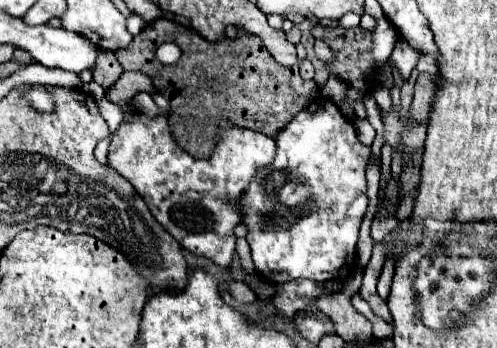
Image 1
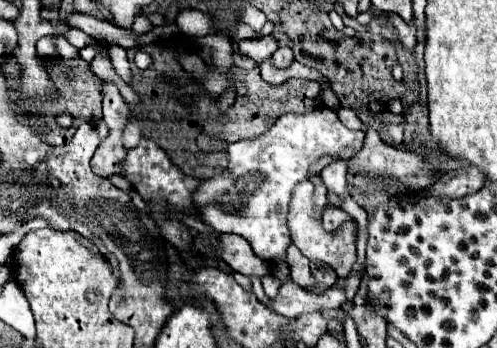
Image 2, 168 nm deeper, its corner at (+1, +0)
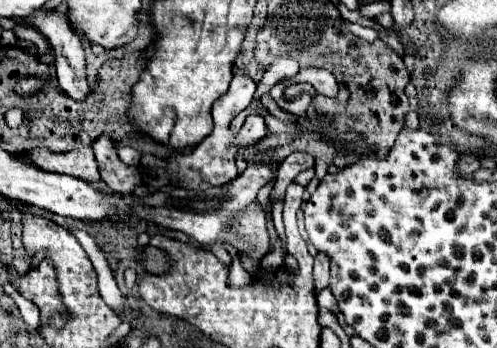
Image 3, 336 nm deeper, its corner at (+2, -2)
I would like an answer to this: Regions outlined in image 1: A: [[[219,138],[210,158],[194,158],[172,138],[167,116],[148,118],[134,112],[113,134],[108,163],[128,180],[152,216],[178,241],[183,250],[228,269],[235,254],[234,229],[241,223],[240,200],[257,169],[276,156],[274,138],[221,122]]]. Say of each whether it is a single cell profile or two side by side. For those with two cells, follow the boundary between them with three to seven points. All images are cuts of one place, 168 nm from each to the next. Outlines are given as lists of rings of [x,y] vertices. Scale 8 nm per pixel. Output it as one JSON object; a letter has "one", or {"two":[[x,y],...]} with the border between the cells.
{"A":"one"}

